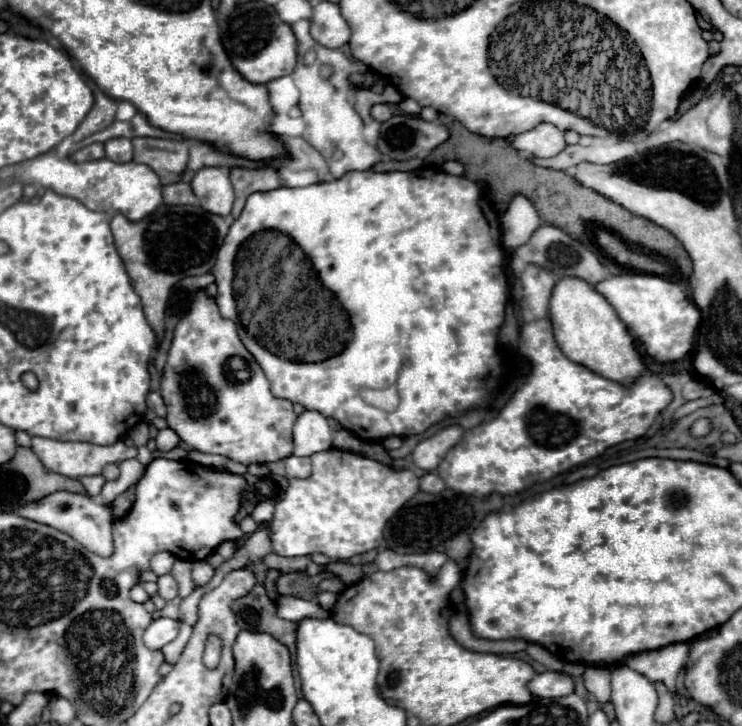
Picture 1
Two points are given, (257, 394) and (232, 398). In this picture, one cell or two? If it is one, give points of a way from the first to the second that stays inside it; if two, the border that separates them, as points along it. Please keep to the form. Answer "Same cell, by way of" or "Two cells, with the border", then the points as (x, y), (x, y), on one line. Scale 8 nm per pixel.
Same cell, by way of (245, 395)

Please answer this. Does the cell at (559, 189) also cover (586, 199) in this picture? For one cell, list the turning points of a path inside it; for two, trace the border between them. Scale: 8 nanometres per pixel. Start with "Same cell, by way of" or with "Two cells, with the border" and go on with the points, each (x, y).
Same cell, by way of (573, 193)

